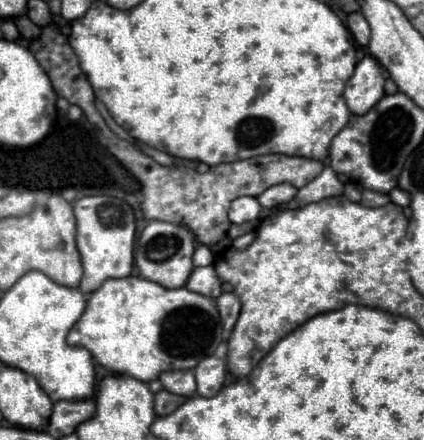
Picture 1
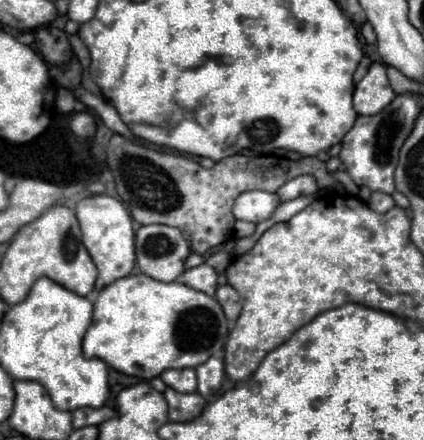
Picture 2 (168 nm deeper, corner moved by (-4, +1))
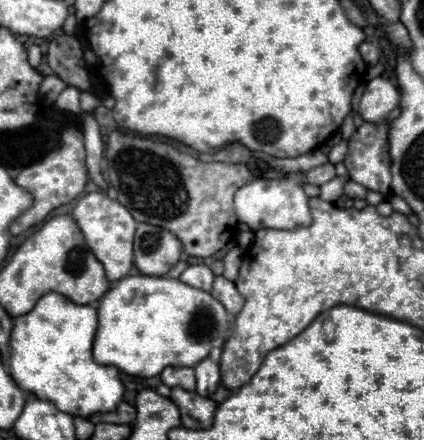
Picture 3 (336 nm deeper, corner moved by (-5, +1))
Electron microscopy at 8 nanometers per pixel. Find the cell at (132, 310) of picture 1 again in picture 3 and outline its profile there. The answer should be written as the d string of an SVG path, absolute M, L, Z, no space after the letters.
M126 276L116 288L100 300L98 308L98 332L94 338L94 360L104 366L116 366L118 370L152 378L158 376L166 366L196 366L202 362L210 348L224 346L228 338L228 314L226 308L214 300L212 294L182 284L178 278L168 276Z

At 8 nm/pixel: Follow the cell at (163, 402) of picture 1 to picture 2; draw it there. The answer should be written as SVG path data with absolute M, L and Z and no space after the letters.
M173 388L165 390L165 400L169 404L169 420L173 422L187 422L195 416L199 416L199 412L205 406L205 398L197 392L193 394L181 394Z

